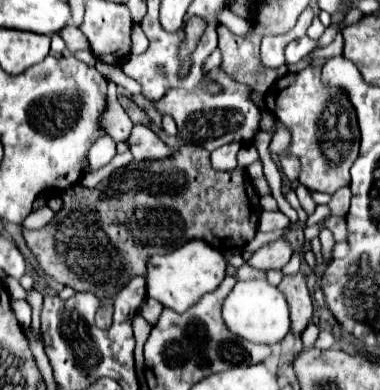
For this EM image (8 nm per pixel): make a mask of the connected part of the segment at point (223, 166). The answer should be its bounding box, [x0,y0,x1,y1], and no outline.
[210,143,242,171]

